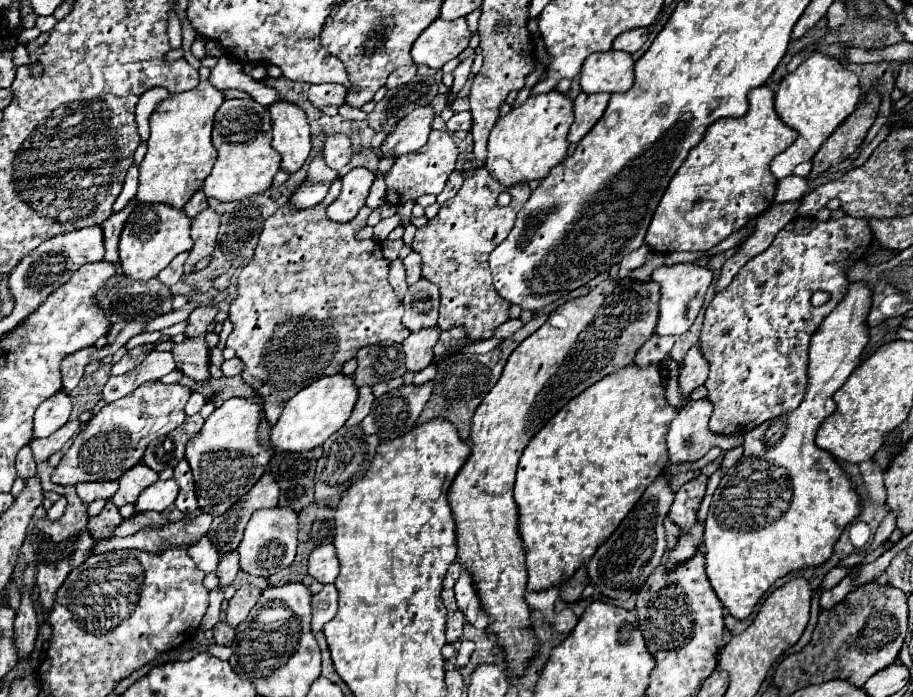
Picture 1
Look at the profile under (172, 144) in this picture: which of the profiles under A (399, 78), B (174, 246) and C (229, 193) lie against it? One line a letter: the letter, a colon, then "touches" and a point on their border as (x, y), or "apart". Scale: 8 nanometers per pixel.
A: apart
B: touches (161, 202)
C: touches (212, 144)

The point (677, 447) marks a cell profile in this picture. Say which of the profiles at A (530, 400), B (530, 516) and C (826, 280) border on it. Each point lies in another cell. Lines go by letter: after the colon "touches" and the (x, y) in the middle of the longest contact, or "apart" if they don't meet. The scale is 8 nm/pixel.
A: apart
B: touches (666, 437)
C: touches (714, 431)

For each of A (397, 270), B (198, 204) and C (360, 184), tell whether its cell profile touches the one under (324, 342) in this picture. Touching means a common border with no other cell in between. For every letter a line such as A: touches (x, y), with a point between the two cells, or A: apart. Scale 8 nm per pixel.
A: touches (390, 285)
B: apart
C: touches (331, 203)

